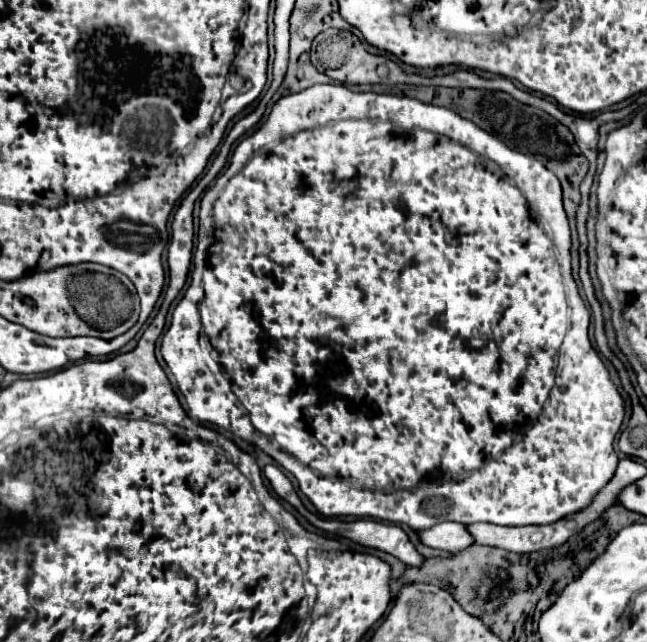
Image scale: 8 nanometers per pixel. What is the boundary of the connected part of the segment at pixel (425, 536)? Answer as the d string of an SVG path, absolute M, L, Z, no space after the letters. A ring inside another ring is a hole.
M457 522L435 524L433 528L419 532L419 538L423 544L437 548L437 550L445 550L449 554L457 554L457 552L469 548L471 544L475 544L467 526L461 526Z

